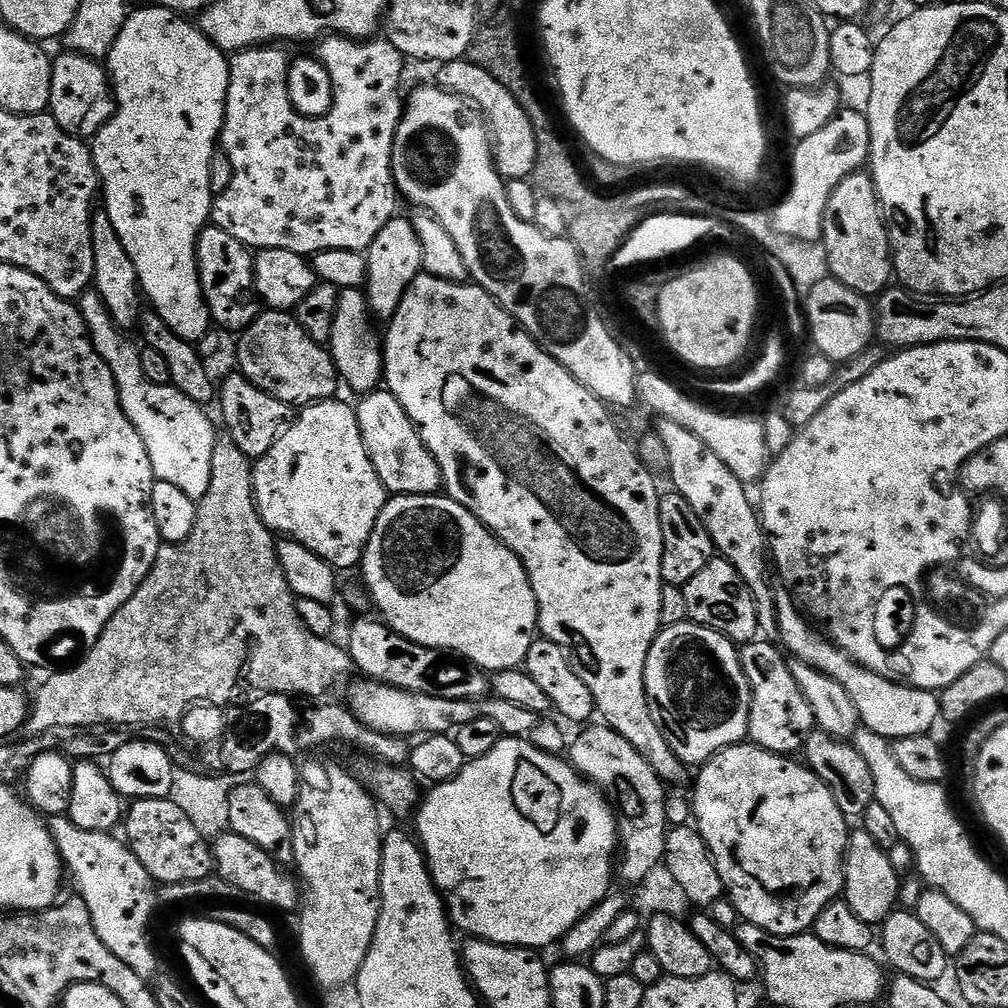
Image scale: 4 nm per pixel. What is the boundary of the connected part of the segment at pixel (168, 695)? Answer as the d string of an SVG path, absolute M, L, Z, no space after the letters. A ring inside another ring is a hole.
M224 430L219 433L214 442L214 458L210 466L210 490L196 505L196 521L194 530L190 530L190 538L186 538L177 544L164 544L158 550L158 558L150 570L150 574L140 583L140 588L121 606L106 622L98 642L80 659L73 668L56 670L52 676L30 700L30 711L26 721L27 731L32 734L39 734L49 730L92 730L97 726L115 726L126 724L129 726L161 726L168 724L171 720L179 721L189 708L197 704L214 704L217 706L228 706L228 703L236 696L240 688L240 680L253 688L253 693L267 694L277 692L283 696L293 698L320 698L327 688L332 688L344 675L353 671L354 665L345 649L332 644L331 639L323 640L318 634L310 634L298 618L296 609L297 597L293 596L290 586L286 582L286 574L282 574L282 566L278 562L276 553L277 537L262 522L260 511L256 505L256 495L252 489L253 461L230 438L230 434Z

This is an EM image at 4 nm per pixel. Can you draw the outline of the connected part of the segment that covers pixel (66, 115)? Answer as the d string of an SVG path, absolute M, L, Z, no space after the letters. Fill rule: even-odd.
M65 53L53 59L49 111L60 129L72 136L91 138L115 112L111 81L107 69L99 61L80 53Z

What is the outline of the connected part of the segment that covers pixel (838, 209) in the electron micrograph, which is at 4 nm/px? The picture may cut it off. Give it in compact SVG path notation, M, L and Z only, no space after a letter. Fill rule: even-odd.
M867 171L851 172L849 176L842 178L842 182L838 182L834 194L830 194L830 202L824 211L822 243L826 250L831 279L842 282L842 286L854 290L859 296L879 297L880 293L893 283L892 244L888 240L888 227L885 226L884 214L880 211L880 199L876 187Z

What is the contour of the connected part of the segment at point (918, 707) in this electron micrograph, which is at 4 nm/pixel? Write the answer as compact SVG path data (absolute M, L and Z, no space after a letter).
M787 590L776 592L776 626L781 640L779 643L789 653L792 651L799 663L808 664L822 674L834 678L834 682L838 682L847 690L850 702L854 702L858 710L861 725L874 734L885 736L889 742L911 736L923 736L931 733L936 720L941 719L940 698L937 693L890 682L853 662L837 644L828 639L823 631L813 627L808 617L792 599L792 593Z

